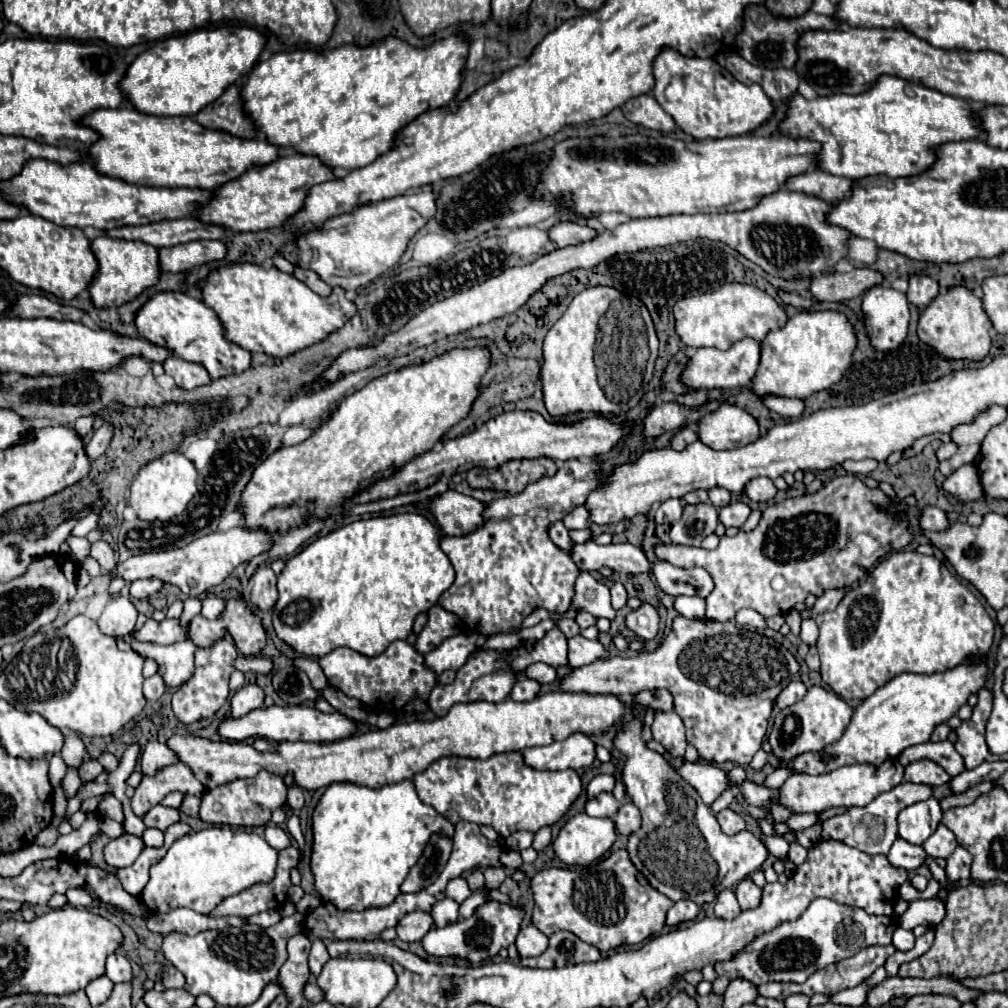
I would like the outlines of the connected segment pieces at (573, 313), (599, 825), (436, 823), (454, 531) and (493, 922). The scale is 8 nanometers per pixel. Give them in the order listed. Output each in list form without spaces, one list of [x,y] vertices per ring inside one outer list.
[[[606,285],[580,291],[544,337],[540,371],[548,413],[552,417],[574,411],[590,411],[613,418],[624,415],[630,405],[636,405],[644,395],[642,377],[644,384],[653,379],[658,347],[650,313],[645,305],[640,311],[638,299],[630,299],[624,293],[616,299],[614,287]]]
[[[578,813],[560,829],[554,851],[566,865],[590,865],[602,857],[616,841],[616,827],[612,819],[596,819]]]
[[[412,781],[386,785],[378,791],[354,783],[332,783],[324,791],[312,813],[314,841],[310,871],[314,875],[314,889],[322,897],[322,901],[332,903],[340,911],[386,907],[400,895],[400,885],[408,875],[408,869],[418,861],[432,833],[444,833],[452,837],[455,825],[440,813],[436,813],[430,805],[424,805],[420,801]]]
[[[446,491],[418,507],[430,509],[446,535],[468,535],[484,521],[484,503],[456,491]]]
[[[486,901],[484,905],[480,905],[474,915],[470,919],[462,919],[456,921],[448,927],[432,927],[424,937],[422,937],[422,945],[426,949],[428,955],[434,957],[460,957],[472,963],[480,963],[492,955],[498,955],[498,951],[502,947],[508,947],[514,943],[518,931],[520,931],[520,923],[524,919],[524,909],[514,907],[510,903],[500,903],[500,901]]]

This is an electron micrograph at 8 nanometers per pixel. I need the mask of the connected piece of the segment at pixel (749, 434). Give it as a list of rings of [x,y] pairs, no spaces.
[[[722,405],[718,411],[708,413],[698,429],[700,441],[710,449],[736,449],[760,437],[758,421],[736,405]]]

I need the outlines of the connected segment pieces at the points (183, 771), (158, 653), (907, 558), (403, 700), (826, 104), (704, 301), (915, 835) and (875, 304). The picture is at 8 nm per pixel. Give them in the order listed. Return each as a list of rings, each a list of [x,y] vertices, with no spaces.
[[[174,763],[156,771],[156,775],[144,775],[140,785],[134,789],[132,811],[142,817],[152,805],[160,803],[168,793],[182,791],[188,795],[202,797],[206,787],[192,775],[192,771],[184,763]]]
[[[130,635],[122,637],[130,647],[142,657],[152,657],[158,663],[158,673],[162,675],[168,687],[180,687],[194,673],[194,651],[196,645],[192,641],[158,645],[158,643],[142,643],[132,639]]]
[[[896,551],[896,553],[890,553],[886,559],[882,559],[868,575],[868,579],[864,583],[860,583],[858,587],[854,587],[850,593],[844,595],[844,599],[840,601],[840,605],[834,609],[834,611],[826,611],[826,613],[820,613],[816,617],[816,625],[820,629],[820,637],[818,637],[818,643],[816,643],[816,649],[818,649],[818,655],[820,655],[820,661],[822,661],[822,679],[828,687],[832,687],[834,693],[838,693],[842,699],[866,699],[870,697],[872,689],[874,687],[882,687],[884,683],[888,683],[890,679],[894,679],[896,675],[900,673],[906,673],[906,671],[912,671],[912,673],[940,673],[940,671],[946,671],[946,669],[952,669],[960,663],[964,663],[970,655],[986,655],[990,651],[990,645],[992,645],[992,639],[994,639],[994,623],[990,619],[990,615],[986,613],[984,605],[976,599],[976,595],[966,587],[962,585],[950,571],[948,567],[938,561],[936,557],[928,557],[928,555],[920,555],[918,551]]]
[[[394,641],[382,655],[366,657],[358,651],[348,647],[338,647],[332,653],[318,659],[328,683],[334,689],[340,689],[348,697],[362,701],[366,707],[378,707],[384,713],[396,715],[398,719],[408,719],[410,715],[404,713],[404,705],[414,699],[428,699],[430,691],[434,689],[436,675],[424,667],[424,659],[412,645],[406,641]]]
[[[878,77],[876,85],[858,95],[836,93],[832,97],[804,99],[794,93],[788,99],[784,121],[778,133],[792,139],[818,141],[820,153],[814,165],[826,173],[860,179],[868,175],[910,177],[926,171],[934,163],[932,149],[960,139],[980,137],[976,119],[970,119],[972,107],[964,99],[944,95],[900,77]]]
[[[726,283],[712,293],[684,297],[672,307],[672,313],[676,315],[676,335],[686,347],[694,349],[730,349],[736,341],[744,337],[752,337],[760,343],[771,329],[782,328],[788,321],[784,307],[778,305],[774,297],[748,283]]]
[[[930,797],[928,801],[920,801],[900,811],[898,835],[912,845],[922,845],[936,831],[940,819],[942,819],[940,803],[938,799]]]
[[[874,285],[864,293],[862,311],[870,341],[876,349],[892,351],[902,345],[910,321],[904,293],[898,293],[888,285]]]

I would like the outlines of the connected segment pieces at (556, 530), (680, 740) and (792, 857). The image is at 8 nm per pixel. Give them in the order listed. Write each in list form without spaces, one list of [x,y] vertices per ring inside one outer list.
[[[562,521],[552,523],[552,525],[548,527],[548,535],[550,535],[550,539],[552,539],[552,543],[554,543],[556,547],[560,547],[560,549],[564,549],[564,551],[568,551],[568,549],[570,549],[572,539],[568,537],[568,529],[564,527],[564,523],[562,523]]]
[[[674,711],[656,713],[652,723],[652,737],[672,755],[684,757],[686,751],[686,737],[684,737],[684,723]]]
[[[790,843],[790,849],[788,849],[788,861],[792,861],[794,865],[802,865],[806,859],[806,849],[798,843]]]

